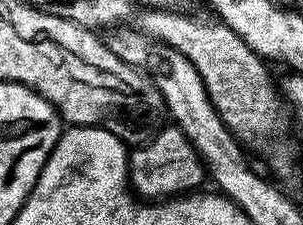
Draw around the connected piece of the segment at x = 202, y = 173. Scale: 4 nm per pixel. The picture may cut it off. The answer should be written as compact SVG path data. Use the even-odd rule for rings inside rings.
M167 124L156 129L142 144L130 151L127 159L127 181L130 189L143 200L166 200L195 192L208 177L207 168L193 144L178 126Z

